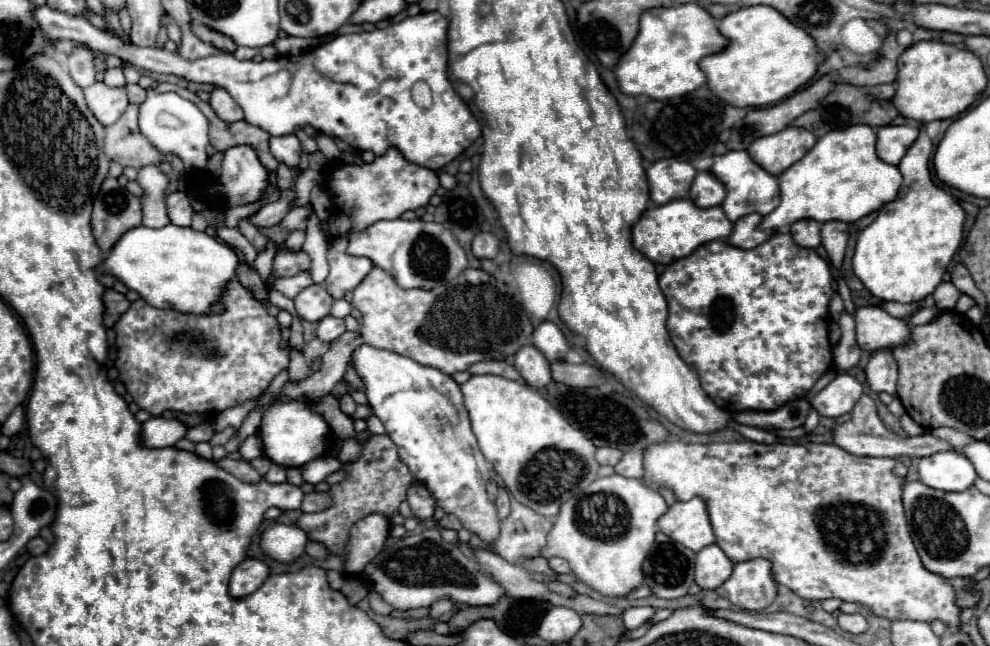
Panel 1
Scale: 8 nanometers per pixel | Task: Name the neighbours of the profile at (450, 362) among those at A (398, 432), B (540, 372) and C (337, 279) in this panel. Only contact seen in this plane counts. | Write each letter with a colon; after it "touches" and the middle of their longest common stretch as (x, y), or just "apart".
A: touches (408, 358)
B: touches (521, 348)
C: touches (362, 279)

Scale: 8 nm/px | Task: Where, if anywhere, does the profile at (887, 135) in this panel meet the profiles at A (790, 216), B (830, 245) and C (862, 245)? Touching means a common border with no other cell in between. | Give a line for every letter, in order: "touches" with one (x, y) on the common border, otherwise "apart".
A: touches (878, 155)
B: apart
C: touches (910, 145)

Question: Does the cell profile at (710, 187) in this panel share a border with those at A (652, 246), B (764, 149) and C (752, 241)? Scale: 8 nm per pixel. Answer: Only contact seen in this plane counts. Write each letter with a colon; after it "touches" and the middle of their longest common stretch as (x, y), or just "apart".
A: touches (699, 206)
B: apart
C: apart

